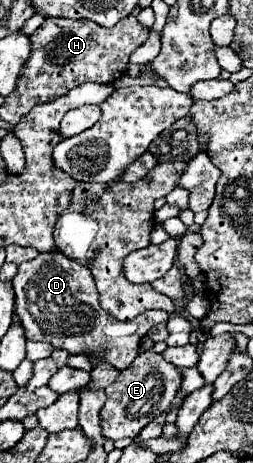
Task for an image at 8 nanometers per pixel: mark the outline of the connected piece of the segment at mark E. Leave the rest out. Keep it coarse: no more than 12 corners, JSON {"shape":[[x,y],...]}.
{"shape":[[139,353],[105,389],[103,437],[135,439],[171,407],[181,371]]}

